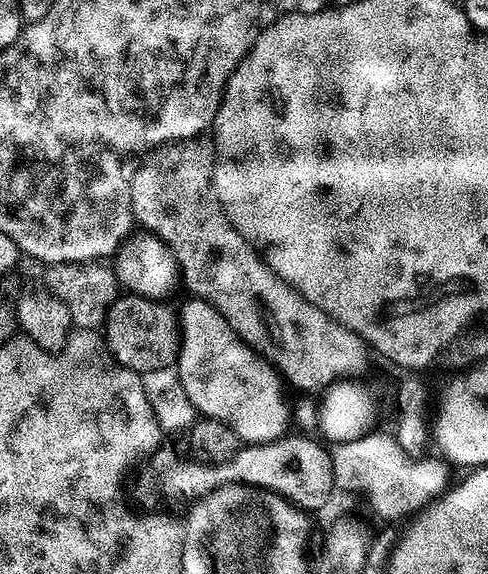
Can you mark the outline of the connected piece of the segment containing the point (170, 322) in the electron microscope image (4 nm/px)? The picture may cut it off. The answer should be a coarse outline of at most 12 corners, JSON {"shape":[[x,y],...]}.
{"shape":[[119,294],[104,324],[116,362],[133,371],[178,361],[169,302]]}

